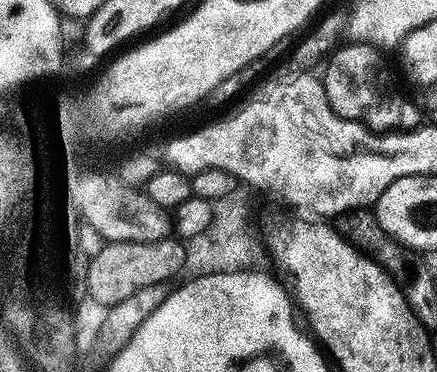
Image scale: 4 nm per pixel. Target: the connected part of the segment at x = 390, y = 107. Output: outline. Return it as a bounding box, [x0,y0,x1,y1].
[321,43,420,133]

